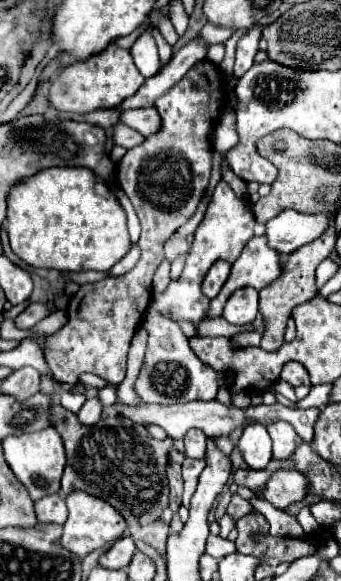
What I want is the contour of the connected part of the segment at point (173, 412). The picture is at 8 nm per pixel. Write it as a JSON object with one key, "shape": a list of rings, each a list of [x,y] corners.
{"shape":[[[217,399],[213,401],[193,401],[193,403],[179,403],[179,405],[137,405],[137,407],[131,407],[131,405],[123,405],[123,403],[117,403],[117,413],[123,415],[123,417],[129,417],[131,421],[139,423],[139,425],[145,425],[145,423],[155,423],[159,427],[163,427],[167,431],[169,437],[173,439],[183,439],[185,433],[191,429],[191,427],[199,427],[205,435],[229,435],[233,433],[237,427],[241,425],[249,425],[249,423],[261,423],[261,425],[269,425],[269,423],[275,423],[275,421],[287,421],[289,425],[293,425],[293,429],[297,431],[297,435],[305,441],[305,443],[311,443],[313,441],[313,425],[321,413],[319,407],[311,407],[311,409],[291,409],[291,407],[285,407],[281,403],[273,403],[273,405],[249,405],[247,409],[239,409],[235,407],[233,403],[231,405],[225,405]]]}

